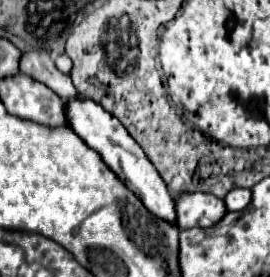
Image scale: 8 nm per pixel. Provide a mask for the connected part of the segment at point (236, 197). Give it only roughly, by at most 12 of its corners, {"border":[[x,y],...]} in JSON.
{"border":[[232,189],[224,203],[242,211],[252,201],[250,189]]}

